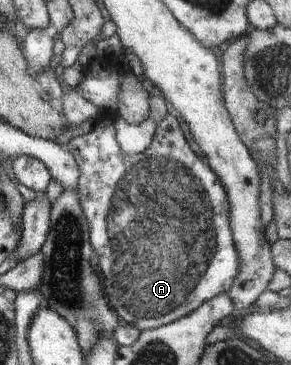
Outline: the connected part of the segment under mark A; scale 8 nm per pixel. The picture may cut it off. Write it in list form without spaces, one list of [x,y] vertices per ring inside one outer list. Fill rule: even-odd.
[[[109,113],[100,115],[93,121],[90,132],[75,136],[66,147],[79,163],[80,178],[77,191],[89,226],[90,242],[95,242],[93,238],[97,238],[99,224],[105,224],[103,230],[111,232],[109,240],[115,242],[111,252],[111,258],[115,260],[111,266],[111,278],[113,278],[111,288],[115,290],[111,308],[119,314],[121,322],[133,325],[140,331],[151,330],[168,325],[178,318],[187,317],[188,314],[199,309],[204,302],[211,301],[219,294],[227,293],[239,274],[241,260],[233,240],[233,230],[229,226],[231,208],[229,208],[227,190],[216,171],[201,158],[197,158],[195,152],[189,148],[183,130],[179,130],[177,118],[170,113],[165,114],[165,118],[156,126],[151,144],[143,152],[131,156],[119,149],[113,117],[113,114]],[[109,208],[111,208],[111,218],[99,218],[99,210],[109,216]]]

